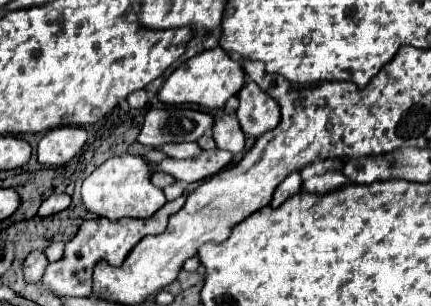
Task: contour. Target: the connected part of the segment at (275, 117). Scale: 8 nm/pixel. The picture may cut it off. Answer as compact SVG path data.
M254 81L242 87L238 99L240 105L236 109L236 115L246 135L260 137L280 123L278 103L268 93L264 93Z

